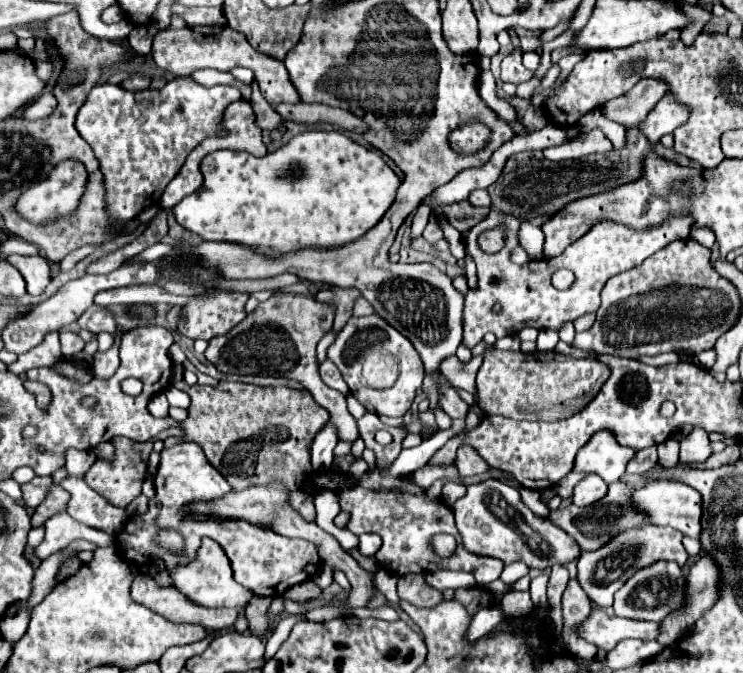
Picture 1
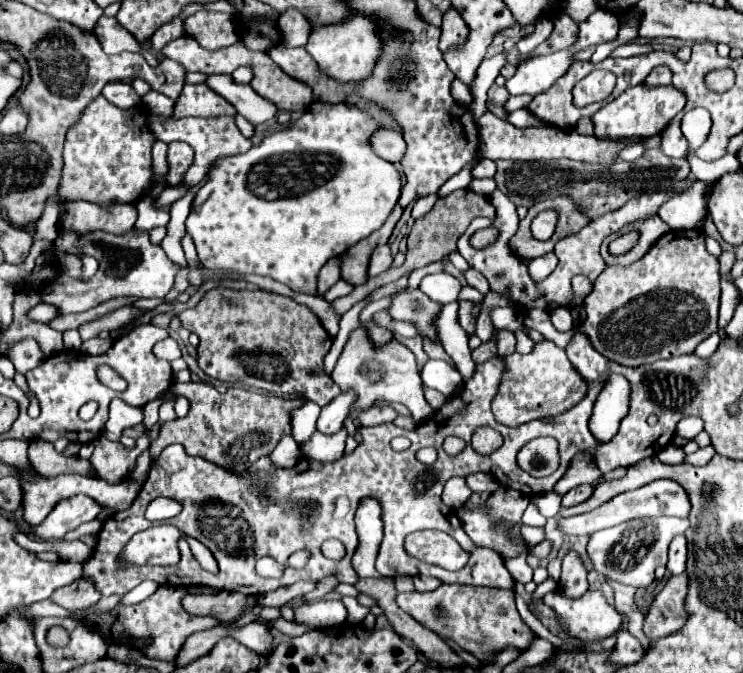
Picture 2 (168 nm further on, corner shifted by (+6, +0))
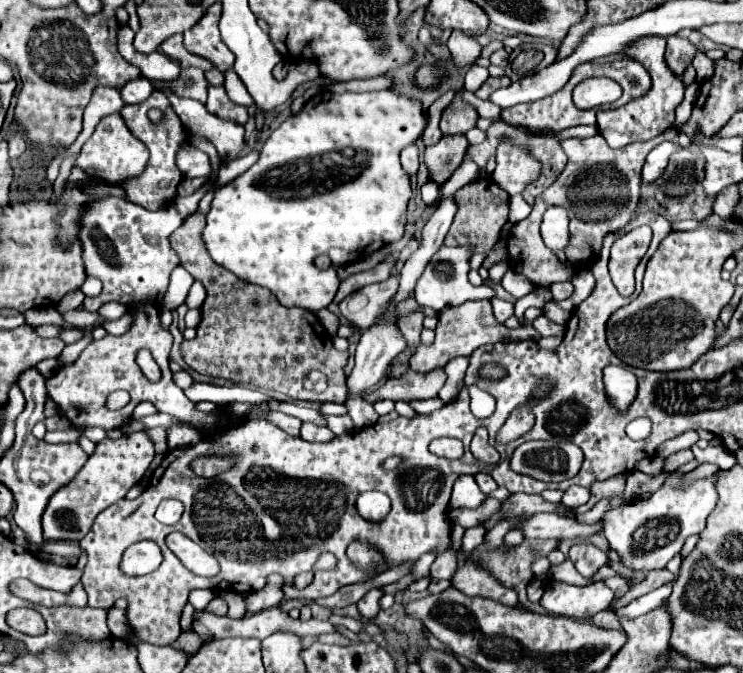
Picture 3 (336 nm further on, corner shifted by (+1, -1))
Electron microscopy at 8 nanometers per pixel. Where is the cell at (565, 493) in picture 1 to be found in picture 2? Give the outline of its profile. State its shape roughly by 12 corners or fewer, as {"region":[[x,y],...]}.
{"region":[[554,492],[532,496],[544,518],[554,518],[560,510],[560,496]]}

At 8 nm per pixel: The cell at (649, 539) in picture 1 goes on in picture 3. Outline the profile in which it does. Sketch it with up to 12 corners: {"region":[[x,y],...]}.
{"region":[[715,477],[663,487],[605,513],[629,571],[663,569],[705,529]]}

